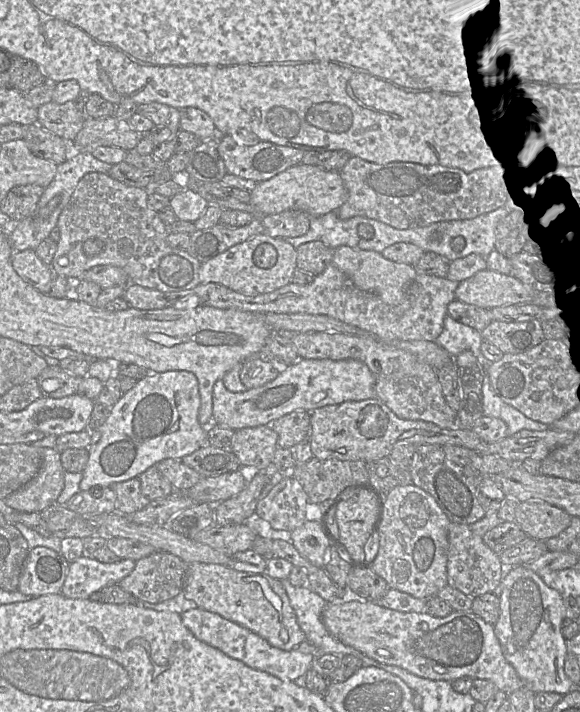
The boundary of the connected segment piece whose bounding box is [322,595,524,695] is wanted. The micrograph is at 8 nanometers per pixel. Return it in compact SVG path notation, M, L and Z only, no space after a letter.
M347 595L326 605L322 622L342 643L380 663L399 666L420 677L447 681L464 676L486 679L507 695L524 687L504 657L494 626L472 611L452 611L448 616L435 617L426 612L392 610L374 601Z

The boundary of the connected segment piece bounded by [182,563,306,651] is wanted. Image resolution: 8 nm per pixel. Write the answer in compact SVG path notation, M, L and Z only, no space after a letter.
M191 563L188 564L182 593L185 598L194 601L198 608L216 613L249 629L276 648L288 651L306 641L306 636L297 622L296 614L290 605L281 580L270 577L266 572L240 572L221 564Z

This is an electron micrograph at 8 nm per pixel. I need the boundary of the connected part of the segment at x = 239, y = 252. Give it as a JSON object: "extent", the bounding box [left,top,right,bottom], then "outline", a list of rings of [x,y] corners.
{"extent":[199,234,296,295],"outline":[[[258,234],[201,263],[199,279],[201,284],[221,284],[244,295],[265,294],[292,282],[296,258],[296,249],[283,238]]]}

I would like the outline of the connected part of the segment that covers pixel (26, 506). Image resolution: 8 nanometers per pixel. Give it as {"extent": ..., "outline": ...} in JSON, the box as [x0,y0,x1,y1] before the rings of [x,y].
{"extent":[3,449,65,513],"outline":[[[56,449],[43,450],[43,463],[37,475],[25,486],[3,500],[16,512],[41,513],[56,503],[64,488],[65,470],[61,453]]]}

